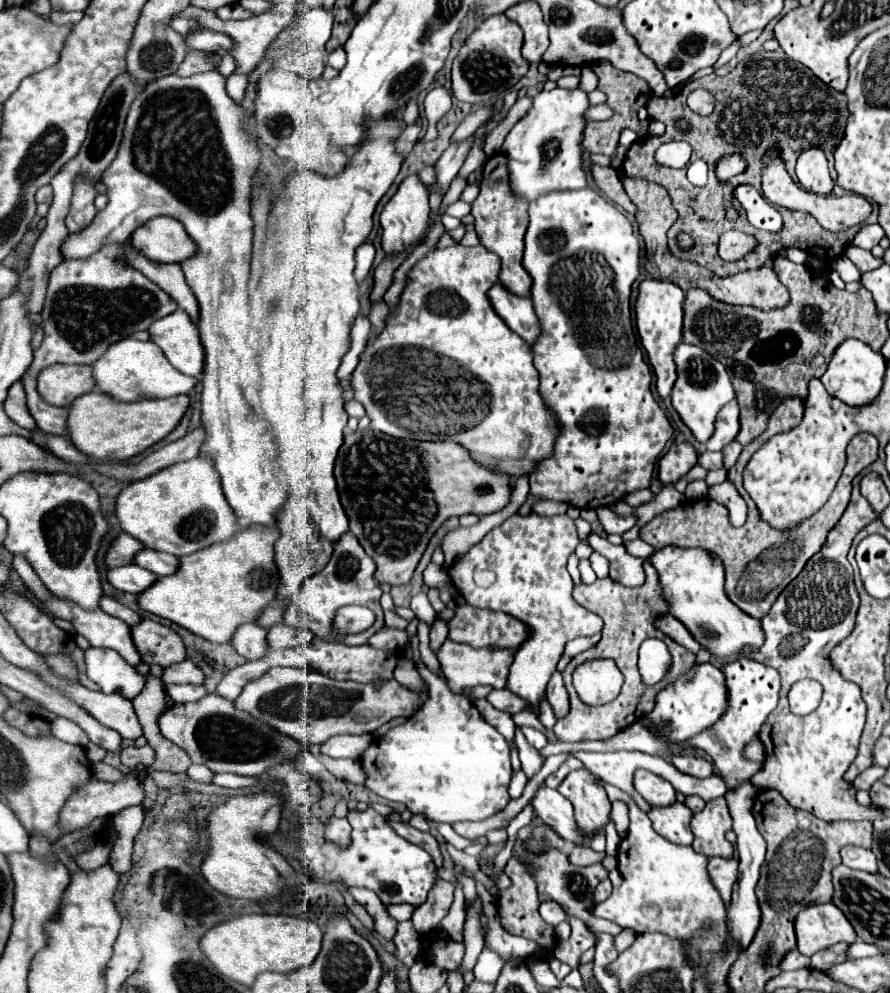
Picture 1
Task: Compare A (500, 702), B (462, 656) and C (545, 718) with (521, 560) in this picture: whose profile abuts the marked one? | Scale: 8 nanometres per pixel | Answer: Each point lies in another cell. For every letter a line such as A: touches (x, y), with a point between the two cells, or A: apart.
A: touches (519, 697)
B: touches (509, 668)
C: touches (538, 704)

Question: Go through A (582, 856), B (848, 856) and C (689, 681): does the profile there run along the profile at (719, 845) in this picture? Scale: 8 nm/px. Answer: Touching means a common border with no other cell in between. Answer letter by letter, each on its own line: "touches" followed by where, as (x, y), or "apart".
A: apart
B: apart
C: apart

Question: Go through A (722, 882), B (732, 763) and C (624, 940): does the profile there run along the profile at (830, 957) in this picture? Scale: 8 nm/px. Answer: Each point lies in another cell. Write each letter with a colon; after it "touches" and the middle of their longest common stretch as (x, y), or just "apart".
A: apart
B: apart
C: apart

